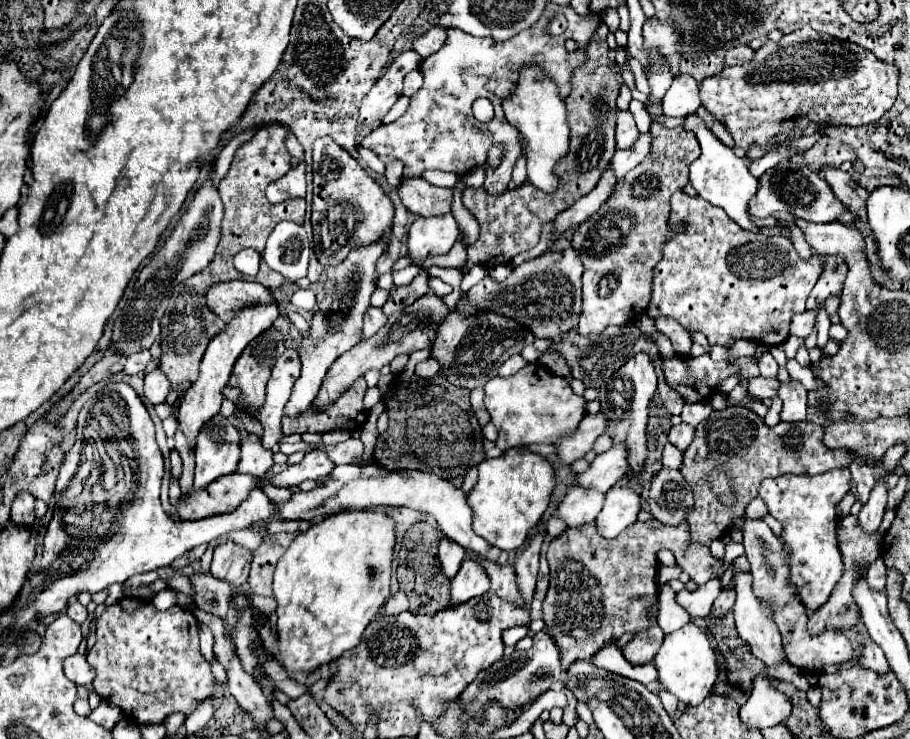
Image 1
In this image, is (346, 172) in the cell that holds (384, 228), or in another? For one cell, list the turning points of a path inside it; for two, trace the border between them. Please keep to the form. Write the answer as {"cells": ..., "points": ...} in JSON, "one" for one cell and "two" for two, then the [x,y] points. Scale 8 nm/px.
{"cells":"one","points":[[361,199]]}

